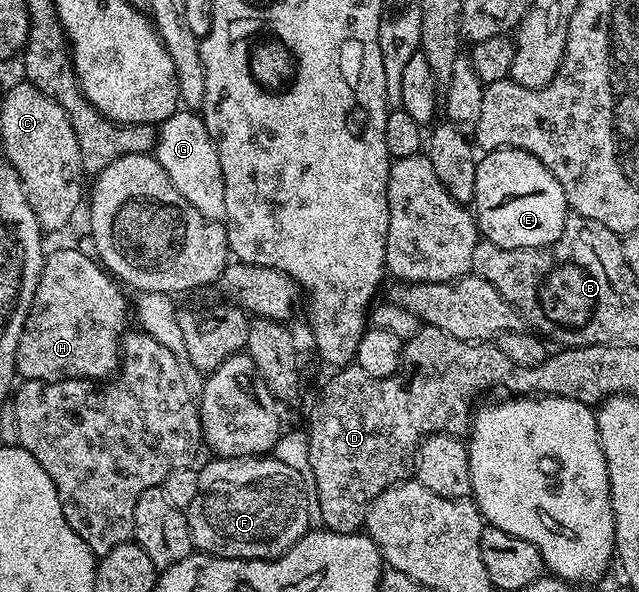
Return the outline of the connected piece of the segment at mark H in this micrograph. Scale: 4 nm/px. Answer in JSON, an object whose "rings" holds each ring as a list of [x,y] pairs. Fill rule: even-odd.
{"rings":[[[64,246],[47,255],[38,292],[48,301],[38,296],[32,301],[16,349],[16,372],[21,379],[30,382],[61,382],[67,378],[104,380],[117,373],[122,361],[122,339],[126,333],[124,325],[128,318],[130,322],[130,306],[124,303],[125,291],[121,283],[91,253],[88,254],[72,246]]]}

